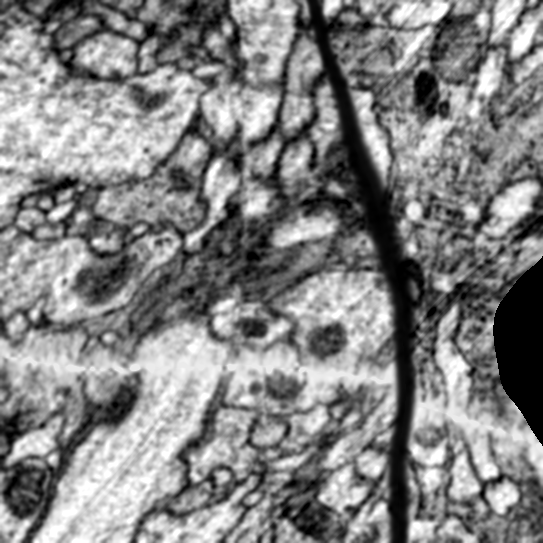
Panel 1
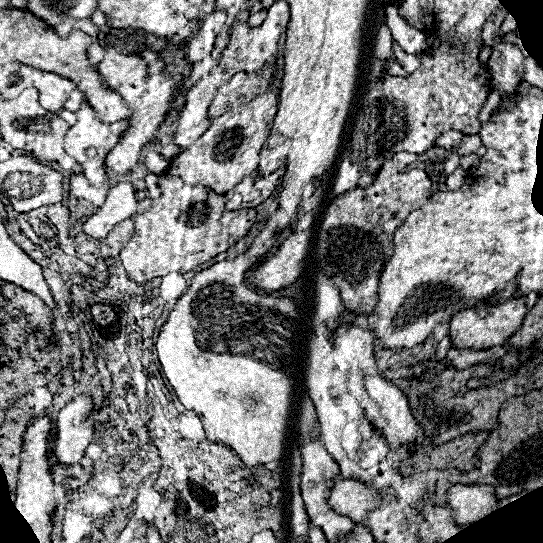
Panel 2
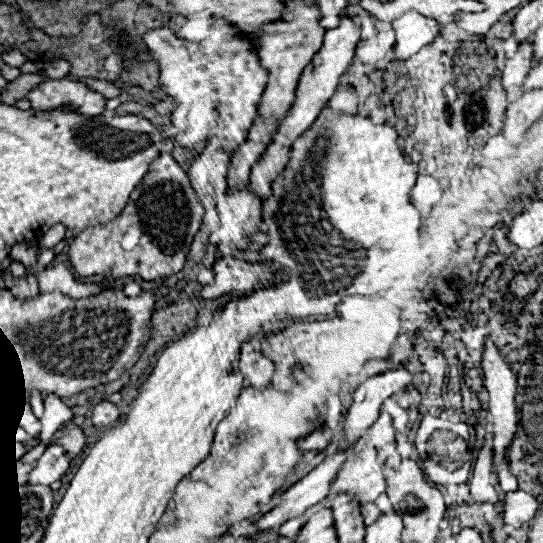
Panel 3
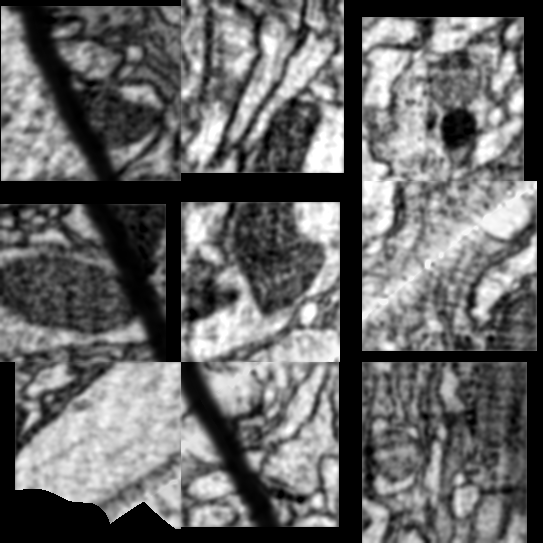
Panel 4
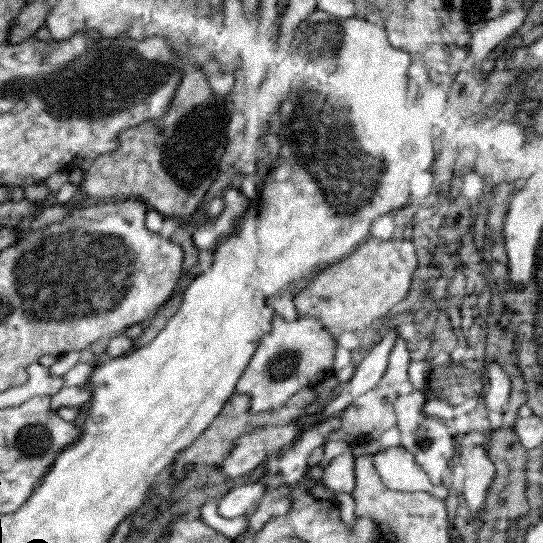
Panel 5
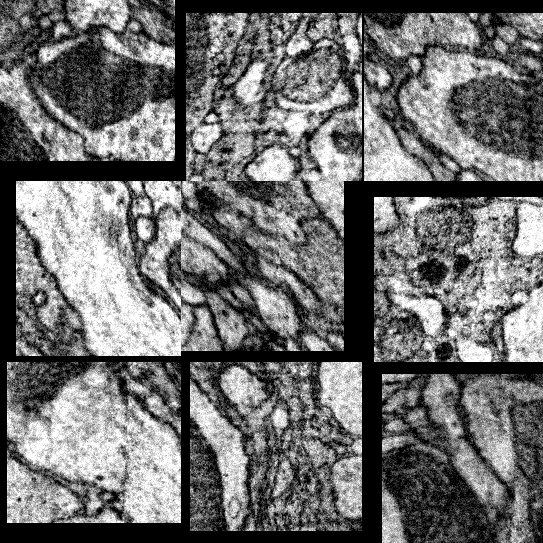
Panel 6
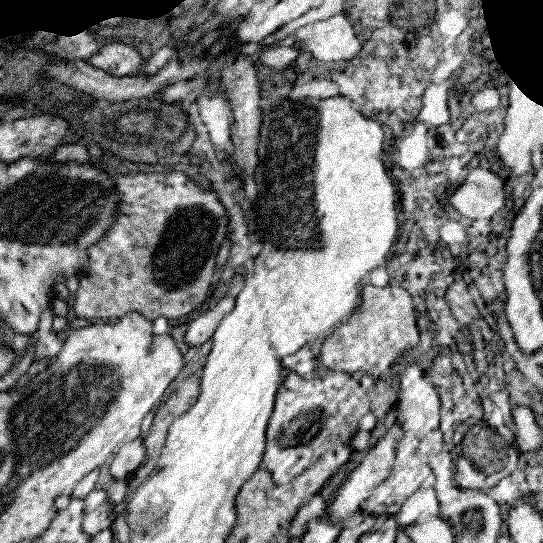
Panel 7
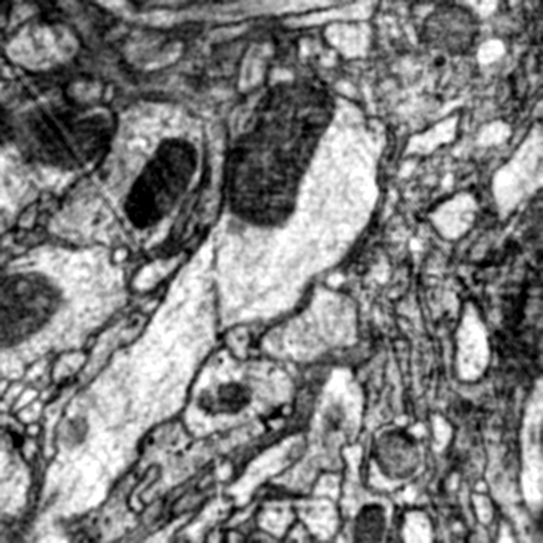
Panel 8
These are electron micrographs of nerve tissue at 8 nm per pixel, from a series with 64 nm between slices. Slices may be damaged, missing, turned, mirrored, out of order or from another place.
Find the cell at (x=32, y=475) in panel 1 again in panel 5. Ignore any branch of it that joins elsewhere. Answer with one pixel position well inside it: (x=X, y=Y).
(x=29, y=433)

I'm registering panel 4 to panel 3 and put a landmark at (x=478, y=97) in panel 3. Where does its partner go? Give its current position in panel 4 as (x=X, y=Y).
(x=460, y=117)

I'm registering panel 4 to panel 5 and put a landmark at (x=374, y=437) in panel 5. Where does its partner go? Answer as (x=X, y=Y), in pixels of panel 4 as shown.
(x=291, y=494)

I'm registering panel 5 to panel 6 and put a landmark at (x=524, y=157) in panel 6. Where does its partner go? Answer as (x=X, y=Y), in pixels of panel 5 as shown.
(x=53, y=327)

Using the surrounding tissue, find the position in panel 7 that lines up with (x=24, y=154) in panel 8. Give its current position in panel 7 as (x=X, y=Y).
(x=17, y=237)

